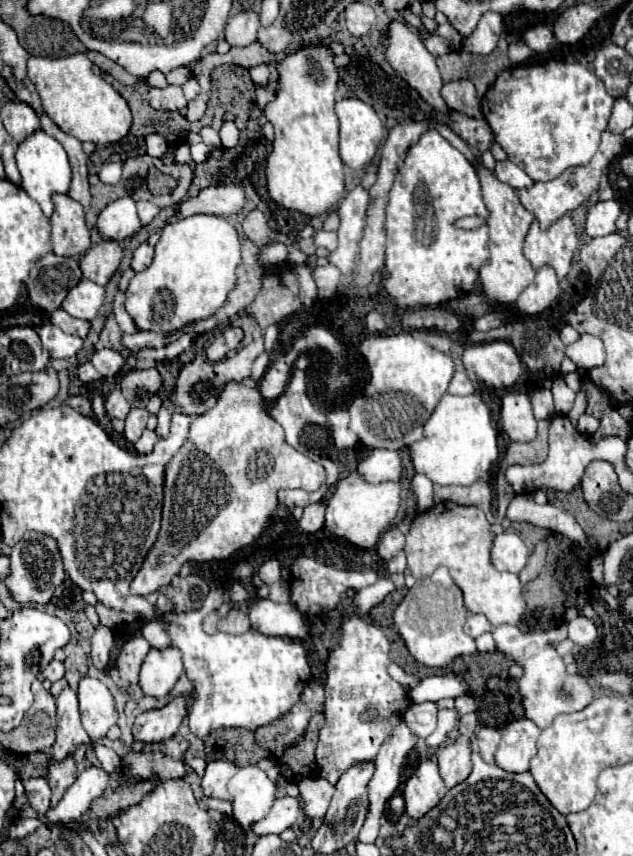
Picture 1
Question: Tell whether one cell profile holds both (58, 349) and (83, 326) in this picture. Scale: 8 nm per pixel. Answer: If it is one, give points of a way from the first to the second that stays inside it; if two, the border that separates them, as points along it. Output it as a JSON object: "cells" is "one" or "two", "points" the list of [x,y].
{"cells":"two","points":[[53,325],[56,325],[57,327],[59,327],[59,329],[62,329],[65,333],[79,336],[81,337],[81,339],[84,340]]}

